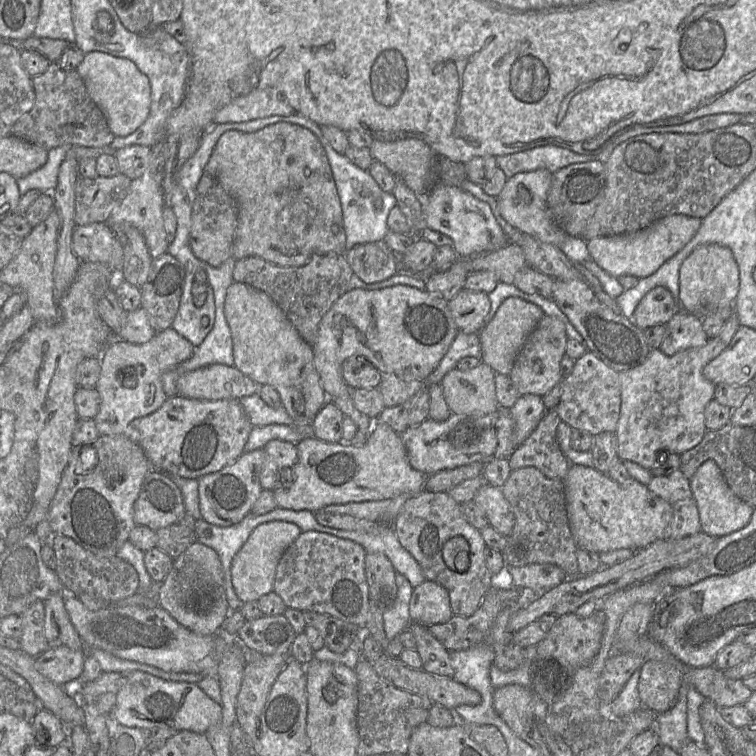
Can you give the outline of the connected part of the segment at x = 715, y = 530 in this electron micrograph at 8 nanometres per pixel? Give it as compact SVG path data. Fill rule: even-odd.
M705 461L690 479L690 487L695 499L701 532L721 538L745 527L753 514L753 506L740 500L730 489L715 461Z

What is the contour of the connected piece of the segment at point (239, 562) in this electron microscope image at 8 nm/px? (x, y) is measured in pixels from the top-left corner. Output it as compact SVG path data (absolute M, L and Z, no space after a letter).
M269 521L258 525L237 552L232 561L232 584L239 600L244 604L258 601L273 591L277 564L285 550L297 539L302 530L294 523Z

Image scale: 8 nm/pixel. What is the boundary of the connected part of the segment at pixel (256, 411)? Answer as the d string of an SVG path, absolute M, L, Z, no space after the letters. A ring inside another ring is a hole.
M258 393L239 399L240 404L253 427L270 424L308 425L311 423L295 423L281 405L273 408L267 405Z

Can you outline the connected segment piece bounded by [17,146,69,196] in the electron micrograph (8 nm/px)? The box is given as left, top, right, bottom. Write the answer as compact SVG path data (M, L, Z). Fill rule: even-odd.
M59 146L48 150L46 163L27 176L17 178L20 195L32 189L41 192L52 192L58 181L59 168L68 152L67 146Z

